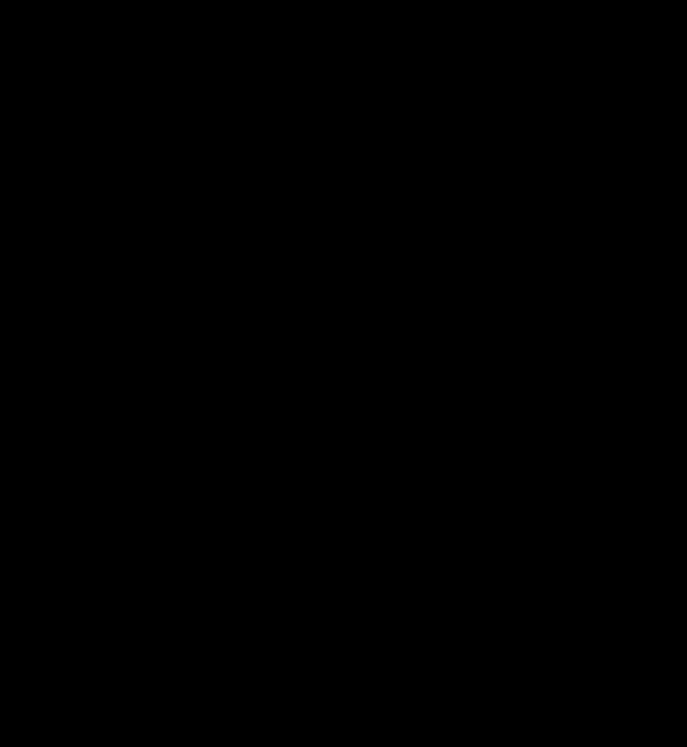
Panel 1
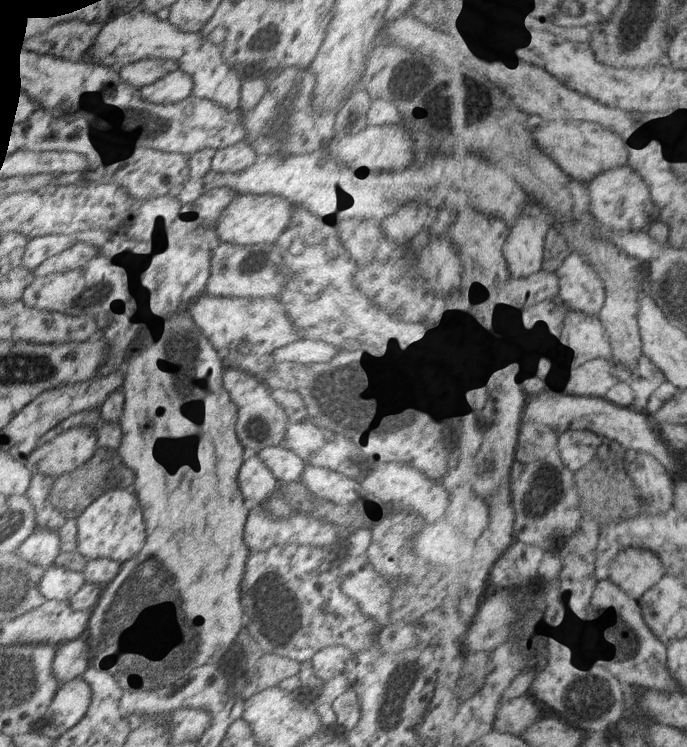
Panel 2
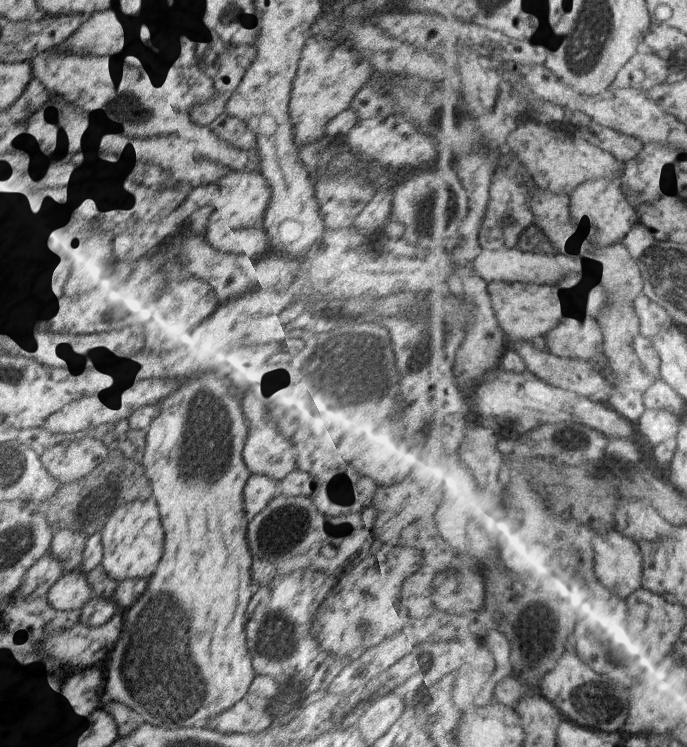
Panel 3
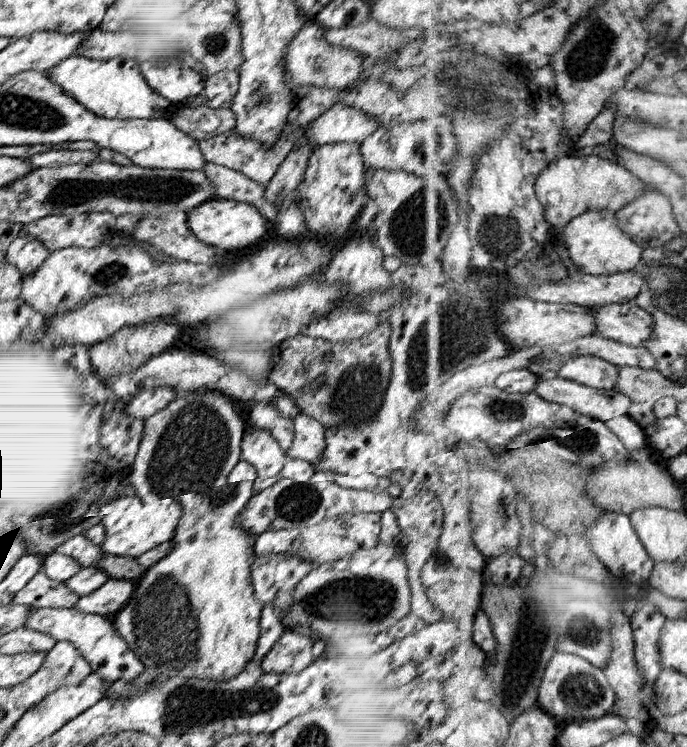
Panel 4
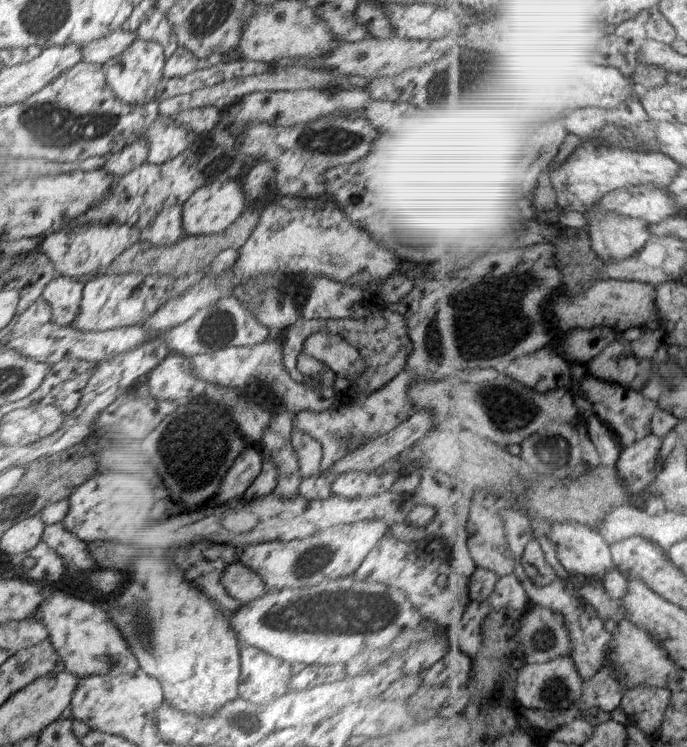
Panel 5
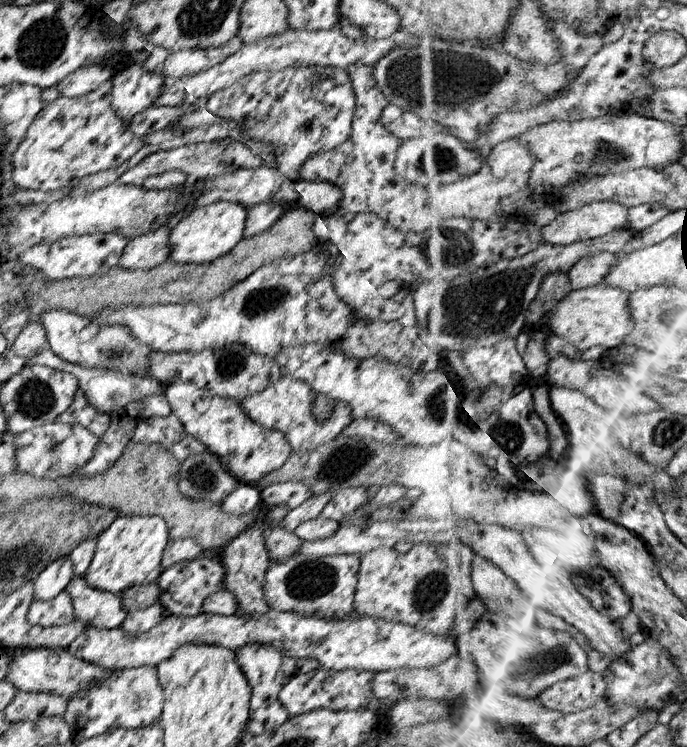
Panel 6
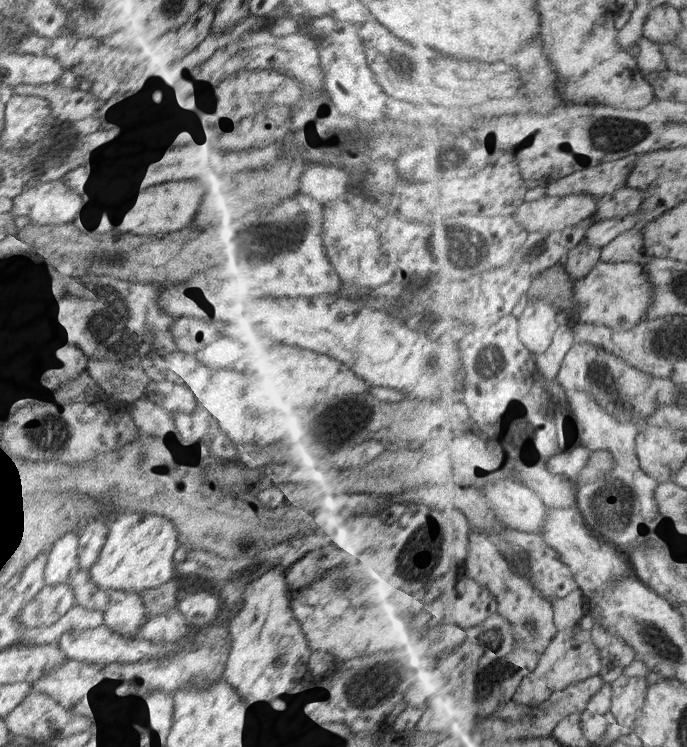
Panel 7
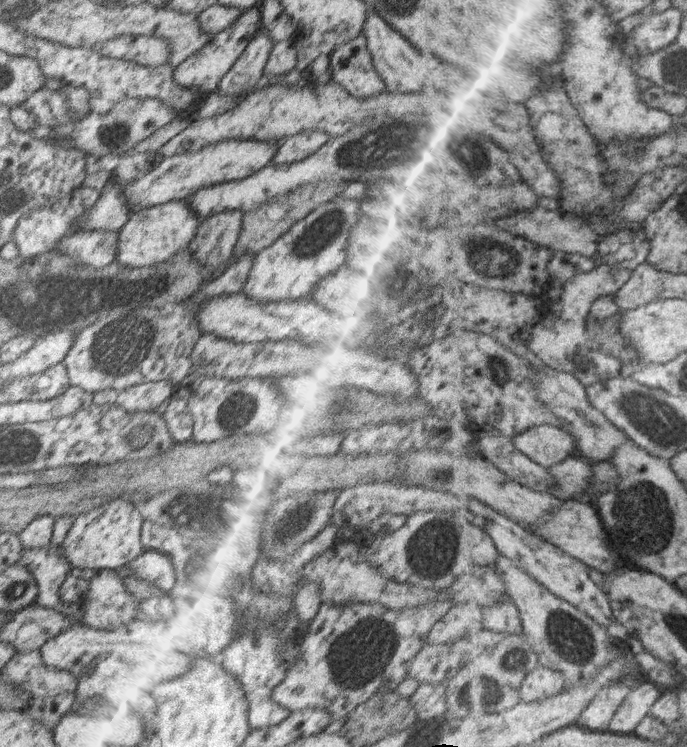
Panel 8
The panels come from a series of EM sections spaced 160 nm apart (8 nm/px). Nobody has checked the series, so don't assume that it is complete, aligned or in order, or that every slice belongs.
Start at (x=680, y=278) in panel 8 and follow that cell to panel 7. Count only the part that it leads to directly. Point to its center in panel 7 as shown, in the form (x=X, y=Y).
(x=629, y=246)

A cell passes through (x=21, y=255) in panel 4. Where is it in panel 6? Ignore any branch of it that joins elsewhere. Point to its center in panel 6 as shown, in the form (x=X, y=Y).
(x=76, y=340)

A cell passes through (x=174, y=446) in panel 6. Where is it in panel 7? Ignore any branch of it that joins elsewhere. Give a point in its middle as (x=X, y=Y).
(x=204, y=427)

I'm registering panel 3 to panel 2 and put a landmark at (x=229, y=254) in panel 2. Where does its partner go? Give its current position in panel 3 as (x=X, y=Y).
(x=233, y=263)

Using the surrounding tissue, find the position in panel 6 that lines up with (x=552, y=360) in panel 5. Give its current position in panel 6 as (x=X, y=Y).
(x=515, y=357)

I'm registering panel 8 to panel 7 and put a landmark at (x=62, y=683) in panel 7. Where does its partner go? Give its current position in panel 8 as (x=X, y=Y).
(x=42, y=644)

